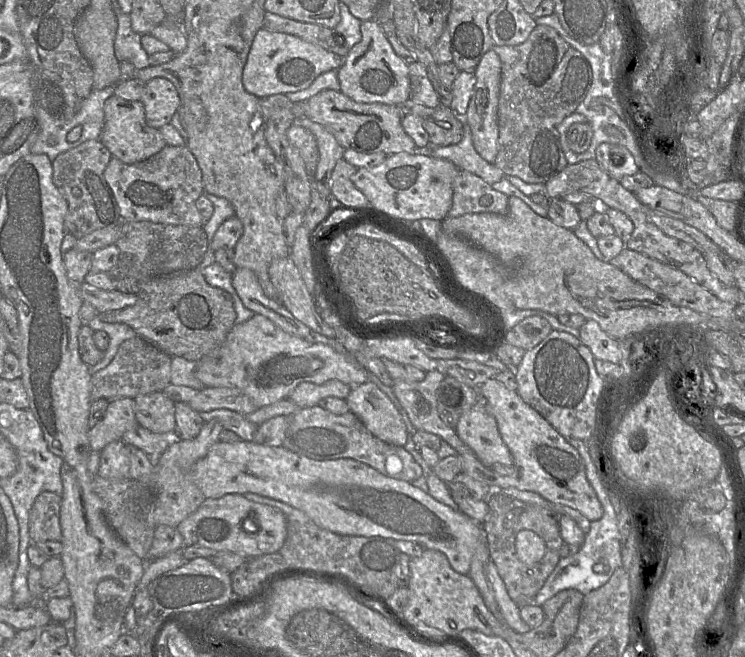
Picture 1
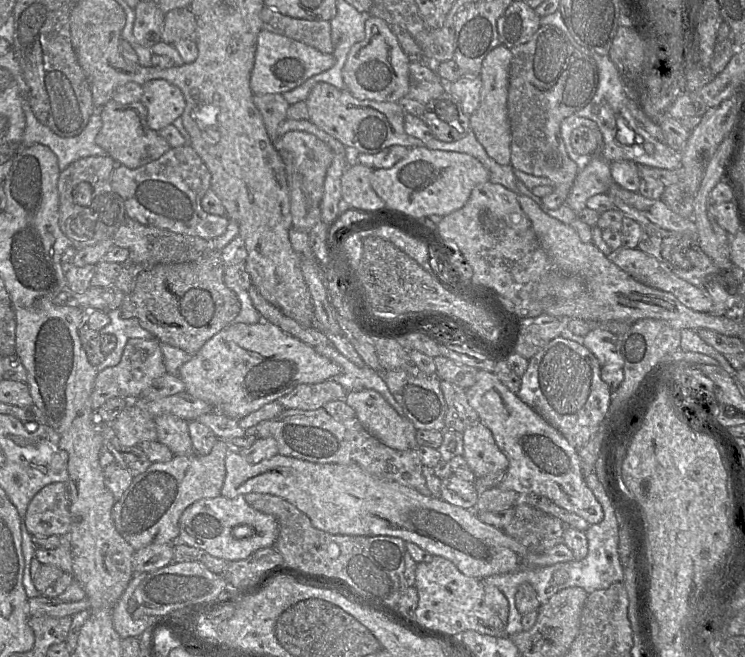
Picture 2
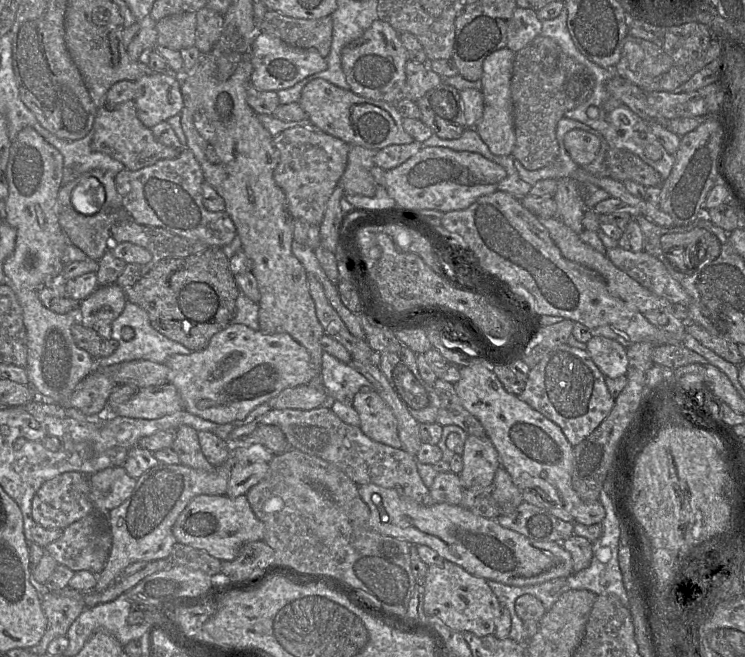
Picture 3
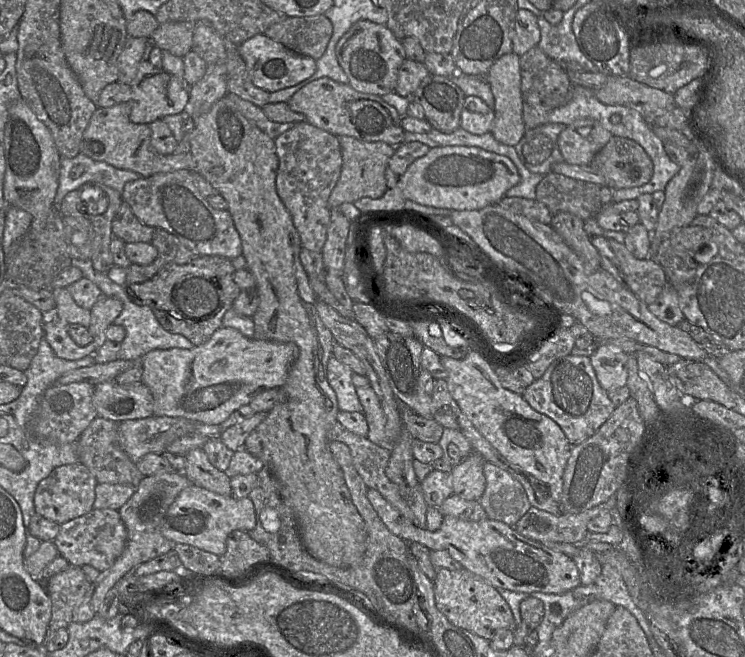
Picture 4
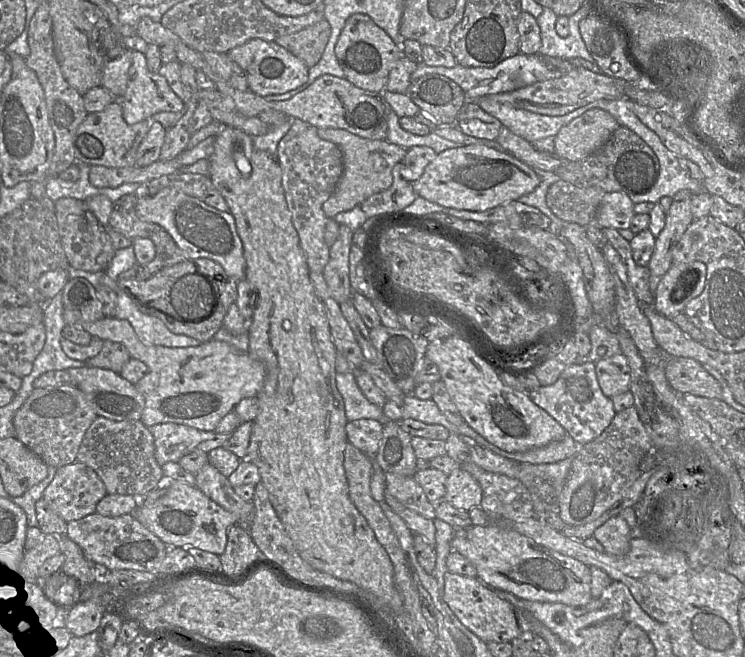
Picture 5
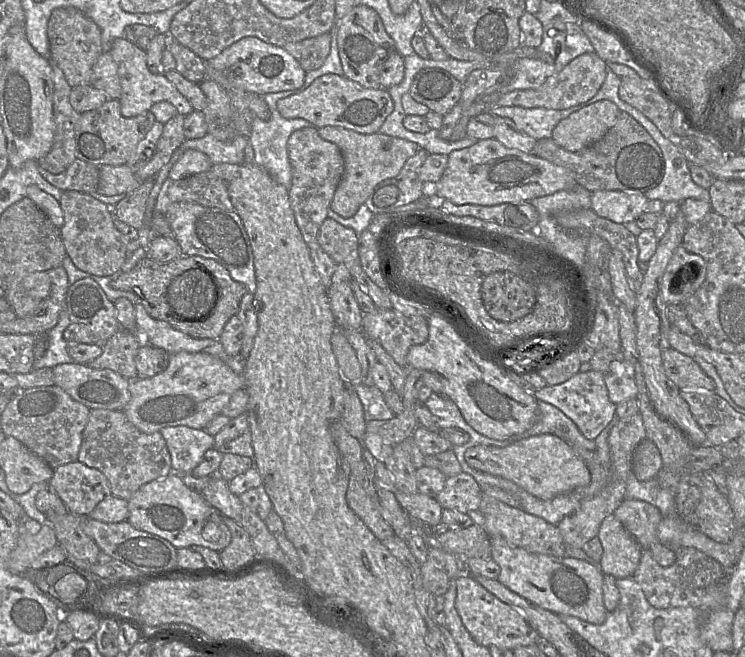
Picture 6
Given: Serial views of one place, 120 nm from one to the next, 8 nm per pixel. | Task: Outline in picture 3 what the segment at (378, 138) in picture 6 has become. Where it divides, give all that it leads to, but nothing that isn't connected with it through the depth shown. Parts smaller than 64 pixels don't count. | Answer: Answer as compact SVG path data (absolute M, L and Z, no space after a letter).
M351 145L349 148L347 165L340 178L340 185L345 195L374 196L376 182L371 175L374 164L374 156L379 150L371 150L359 145Z

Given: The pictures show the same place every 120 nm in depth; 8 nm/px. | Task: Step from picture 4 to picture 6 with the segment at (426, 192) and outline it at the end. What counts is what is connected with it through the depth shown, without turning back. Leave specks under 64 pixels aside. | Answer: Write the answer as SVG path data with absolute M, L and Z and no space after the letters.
M488 138L448 155L447 167L435 184L435 193L458 206L495 206L527 202L576 185L574 173L569 169L534 154L508 148L496 138Z

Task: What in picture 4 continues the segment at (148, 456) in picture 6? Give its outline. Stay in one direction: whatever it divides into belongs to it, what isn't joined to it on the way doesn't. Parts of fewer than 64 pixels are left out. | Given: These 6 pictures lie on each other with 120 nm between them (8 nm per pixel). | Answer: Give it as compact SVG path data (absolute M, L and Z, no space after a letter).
M97 417L76 441L78 461L95 476L98 483L125 484L137 487L145 477L120 444L118 422Z

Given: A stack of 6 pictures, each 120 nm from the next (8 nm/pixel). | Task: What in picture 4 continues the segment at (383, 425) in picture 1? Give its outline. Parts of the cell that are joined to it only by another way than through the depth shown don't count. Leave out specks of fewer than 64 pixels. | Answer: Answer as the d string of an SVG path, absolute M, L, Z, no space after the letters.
M369 385L366 387L356 387L356 393L363 407L362 413L368 424L367 438L374 444L392 451L393 445L387 443L385 434L386 417L375 391Z

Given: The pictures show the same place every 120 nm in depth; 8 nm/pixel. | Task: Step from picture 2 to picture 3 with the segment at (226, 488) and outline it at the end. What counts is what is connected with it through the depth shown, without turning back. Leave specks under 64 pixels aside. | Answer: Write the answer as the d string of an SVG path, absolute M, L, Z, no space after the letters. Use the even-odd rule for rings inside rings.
M265 462L232 463L226 495L230 498L245 495L250 488L266 477L268 469L269 463ZM375 484L359 485L358 491L369 507L368 522L372 530L413 545L426 545L472 575L510 586L529 586L574 572L571 554L559 543L530 539L460 505L425 506L399 495L394 489Z

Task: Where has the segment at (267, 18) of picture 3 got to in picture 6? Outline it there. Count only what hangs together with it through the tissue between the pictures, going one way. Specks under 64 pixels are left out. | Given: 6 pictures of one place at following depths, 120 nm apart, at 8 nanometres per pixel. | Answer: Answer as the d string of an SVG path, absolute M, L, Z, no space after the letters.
M327 32L301 41L289 42L283 48L309 72L323 65L331 50L331 39L331 33Z

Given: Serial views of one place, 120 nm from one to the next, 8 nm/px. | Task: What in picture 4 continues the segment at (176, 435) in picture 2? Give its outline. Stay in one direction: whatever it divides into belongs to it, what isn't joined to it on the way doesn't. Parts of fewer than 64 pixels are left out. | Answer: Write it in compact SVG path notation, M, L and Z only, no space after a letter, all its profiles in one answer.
M202 448L190 450L186 455L183 473L191 484L223 496L232 496L230 478L226 471L214 467Z

